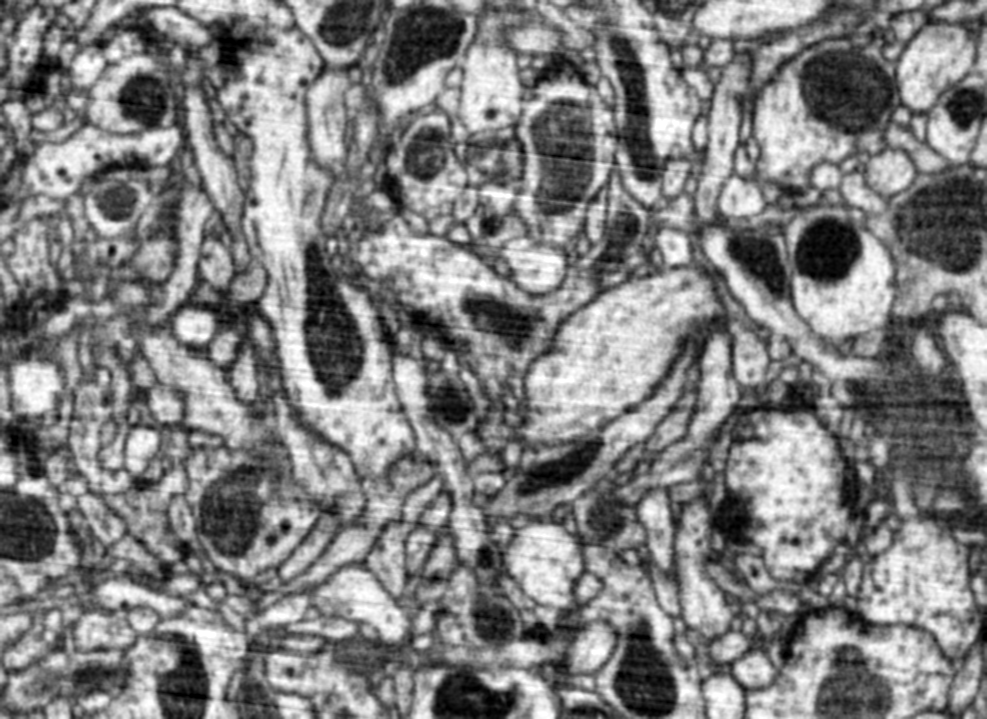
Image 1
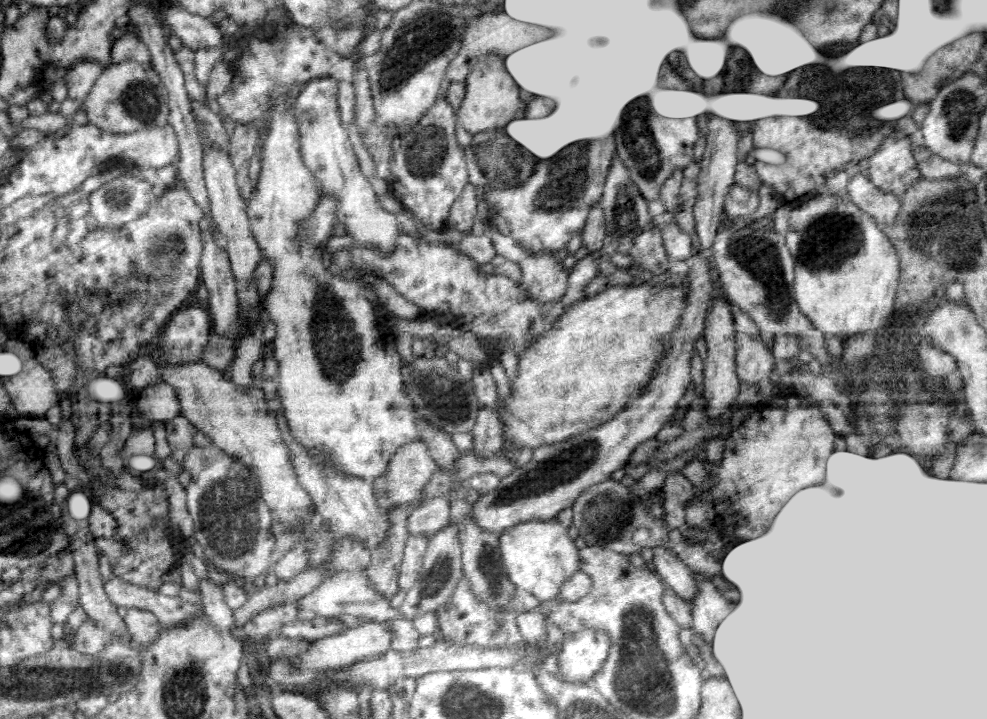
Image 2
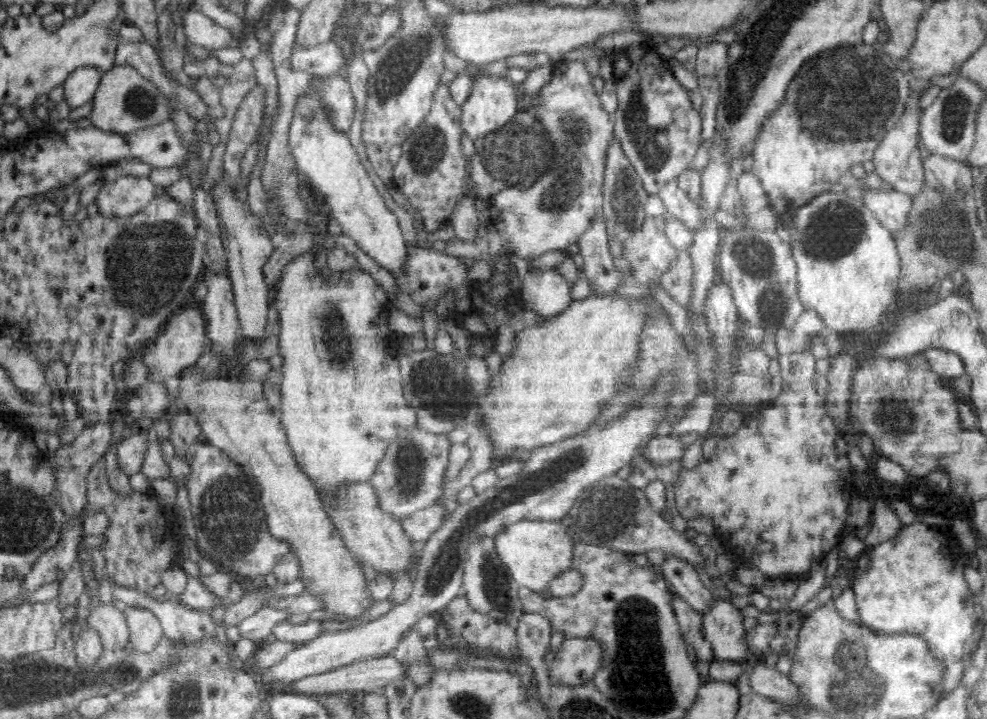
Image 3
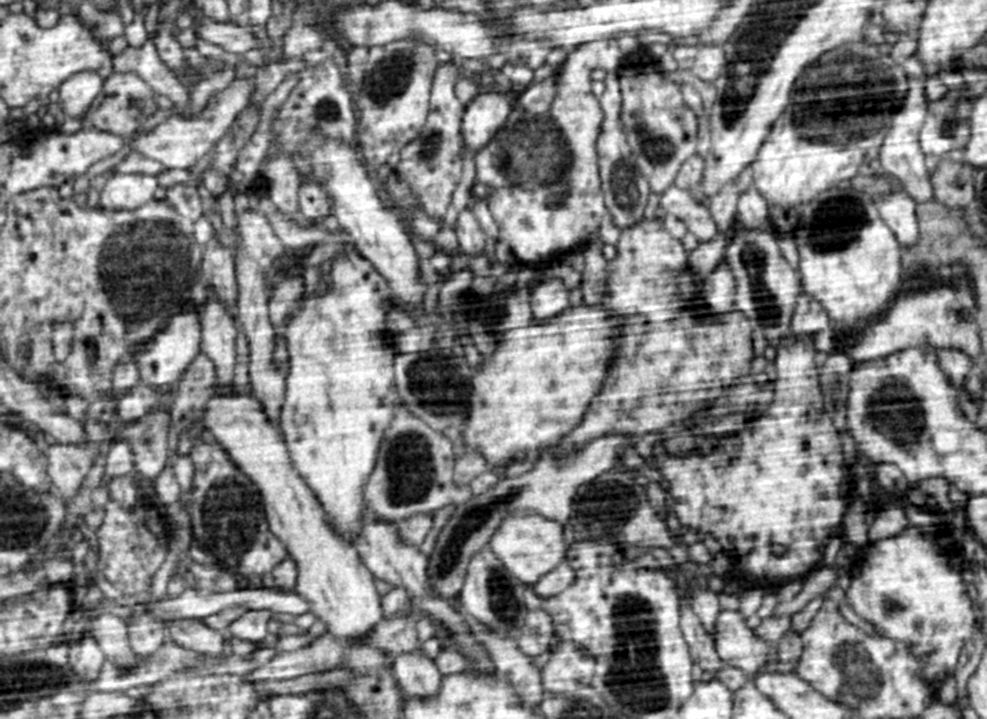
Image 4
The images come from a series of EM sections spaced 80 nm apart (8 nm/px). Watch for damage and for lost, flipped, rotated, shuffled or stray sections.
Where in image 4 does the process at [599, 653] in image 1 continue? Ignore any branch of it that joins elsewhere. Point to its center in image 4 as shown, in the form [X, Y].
[569, 670]

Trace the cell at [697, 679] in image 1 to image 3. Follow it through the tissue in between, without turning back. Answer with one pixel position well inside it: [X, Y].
[647, 671]

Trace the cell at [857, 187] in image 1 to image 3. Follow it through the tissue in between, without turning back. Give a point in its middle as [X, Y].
[891, 207]

